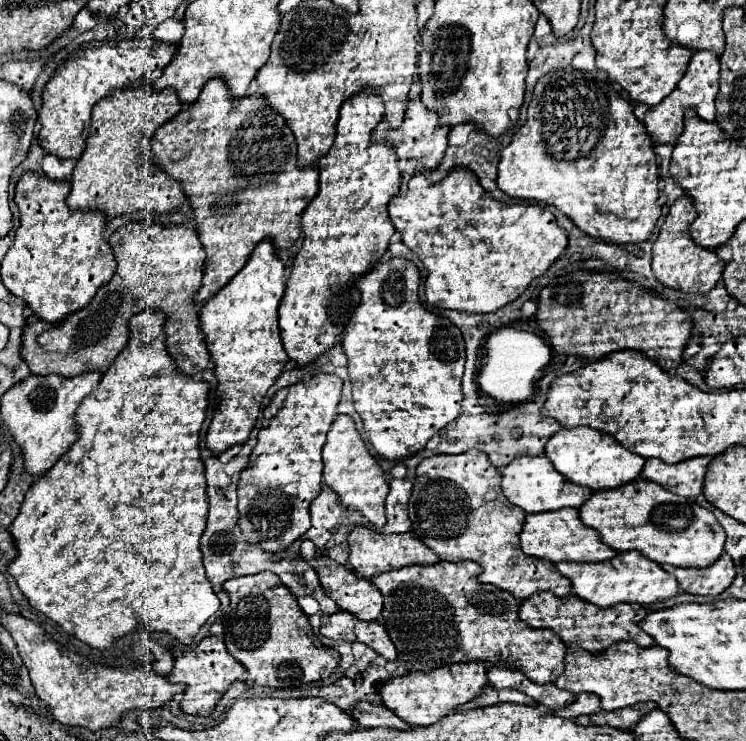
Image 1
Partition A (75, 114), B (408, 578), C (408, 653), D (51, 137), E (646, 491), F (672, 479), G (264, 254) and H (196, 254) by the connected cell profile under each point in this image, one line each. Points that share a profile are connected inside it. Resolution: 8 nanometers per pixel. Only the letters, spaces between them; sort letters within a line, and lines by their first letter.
A D
B C
E
F
G
H

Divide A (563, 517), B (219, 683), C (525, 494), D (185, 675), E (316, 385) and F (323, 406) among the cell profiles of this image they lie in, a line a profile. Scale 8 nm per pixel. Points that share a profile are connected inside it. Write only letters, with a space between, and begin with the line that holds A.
A
B D
C
E F

